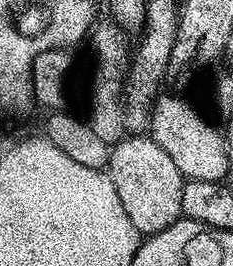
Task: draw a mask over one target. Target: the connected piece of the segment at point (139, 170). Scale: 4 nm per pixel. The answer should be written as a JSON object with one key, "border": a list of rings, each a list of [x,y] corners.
{"border":[[[128,135],[114,145],[111,149],[109,175],[117,190],[117,198],[121,198],[121,206],[125,206],[125,214],[129,214],[129,222],[133,222],[140,237],[156,236],[183,216],[181,194],[185,177],[179,173],[177,166],[173,166],[173,158],[169,158],[169,154],[165,154],[165,150],[161,150],[161,146],[157,146],[157,142],[150,135]]]}

